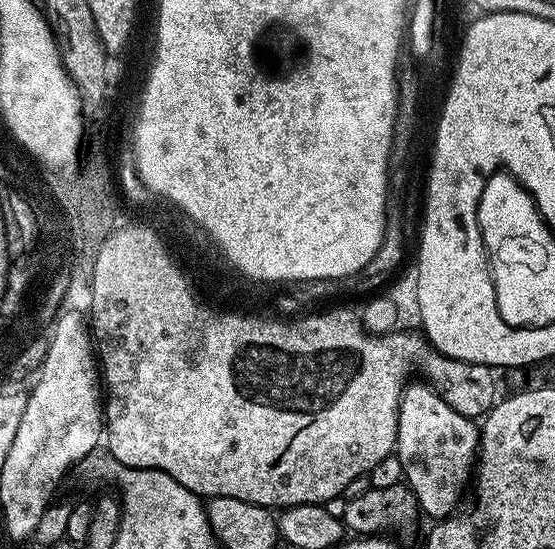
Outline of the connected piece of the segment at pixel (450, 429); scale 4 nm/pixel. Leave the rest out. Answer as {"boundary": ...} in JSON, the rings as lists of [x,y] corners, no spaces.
{"boundary":[[[427,383],[412,385],[400,395],[396,414],[396,448],[404,468],[403,480],[416,496],[419,512],[431,519],[443,519],[457,508],[464,488],[474,477],[480,451],[480,430],[477,422],[464,417],[440,398]]]}

